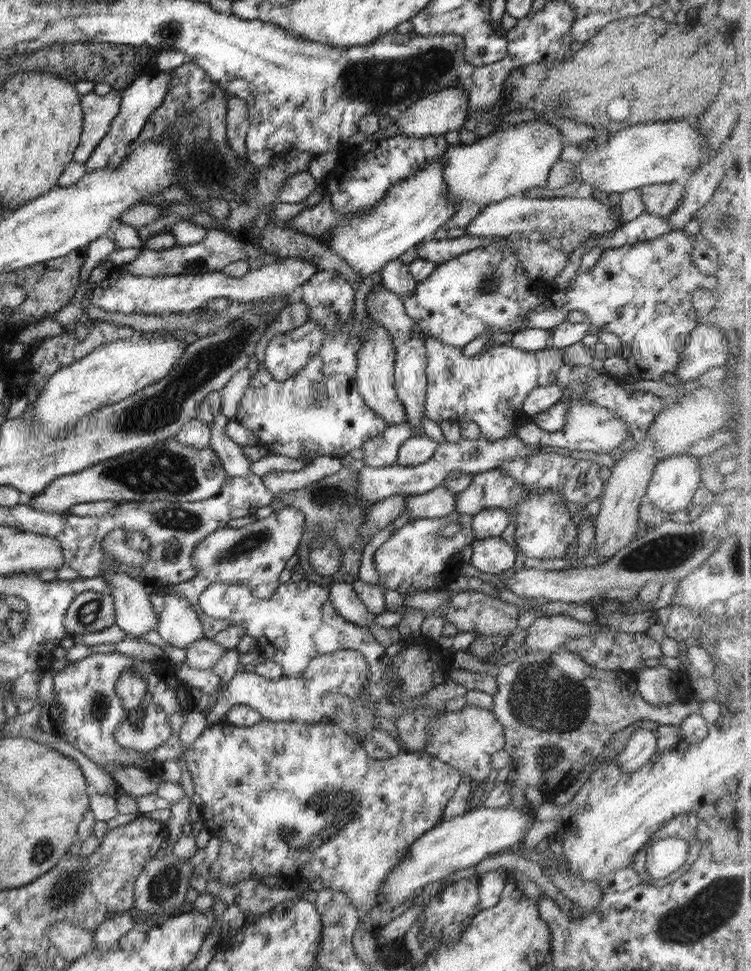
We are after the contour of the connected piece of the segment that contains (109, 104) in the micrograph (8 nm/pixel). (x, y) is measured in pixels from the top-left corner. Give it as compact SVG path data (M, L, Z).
M112 89L104 96L88 93L79 95L83 110L83 129L79 145L73 154L73 161L85 163L98 143L106 136L111 122L118 116L121 91Z

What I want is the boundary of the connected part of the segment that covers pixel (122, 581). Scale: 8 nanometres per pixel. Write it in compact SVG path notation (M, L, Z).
M102 571L99 575L109 584L109 592L113 596L116 626L120 626L128 636L137 638L157 627L159 617L150 603L152 587L144 586L126 572Z

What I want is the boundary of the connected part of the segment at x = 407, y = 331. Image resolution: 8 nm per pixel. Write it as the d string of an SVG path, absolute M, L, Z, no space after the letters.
M382 283L374 284L366 296L367 316L385 326L393 338L395 348L394 389L405 408L407 421L411 424L413 436L425 435L420 421L425 416L427 356L425 340L427 334L410 316L406 315L404 304L396 293L384 288Z

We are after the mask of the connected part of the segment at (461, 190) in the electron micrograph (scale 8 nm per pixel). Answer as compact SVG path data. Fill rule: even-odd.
M526 121L506 126L484 138L478 138L472 144L462 142L458 145L449 144L441 158L443 181L447 186L447 198L453 200L458 208L472 206L472 204L486 206L508 197L522 196L526 190L544 186L547 183L550 168L560 158L565 144L566 141L560 131L546 121Z

